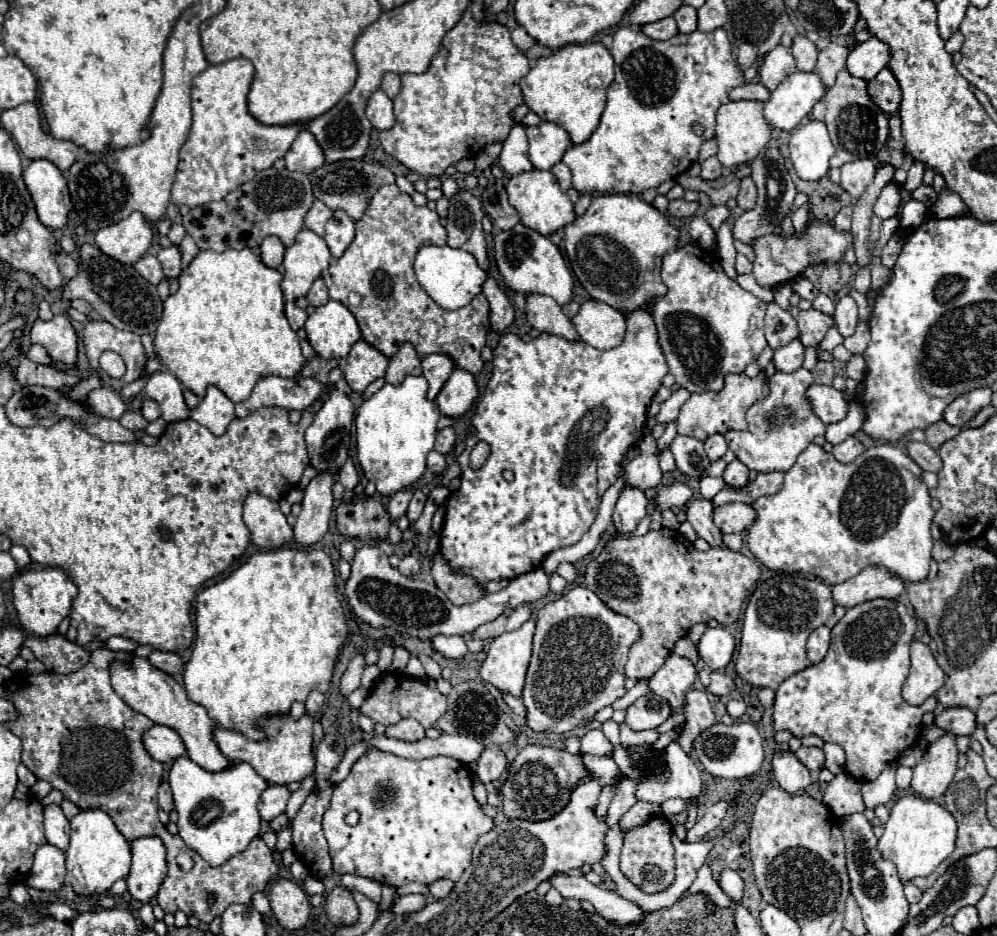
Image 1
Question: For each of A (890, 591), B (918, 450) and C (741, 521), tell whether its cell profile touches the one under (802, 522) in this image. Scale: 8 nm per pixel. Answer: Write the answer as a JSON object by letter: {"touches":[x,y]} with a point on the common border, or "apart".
{"A":{"touches":[869,565]},"B":{"touches":[913,459]},"C":{"touches":[754,516]}}

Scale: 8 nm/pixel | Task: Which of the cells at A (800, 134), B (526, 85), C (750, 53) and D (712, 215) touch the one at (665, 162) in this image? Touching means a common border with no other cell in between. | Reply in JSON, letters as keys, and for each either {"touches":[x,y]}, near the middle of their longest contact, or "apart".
{"A":"apart","B":{"touches":[605,101]},"C":{"touches":[737,61]},"D":"apart"}

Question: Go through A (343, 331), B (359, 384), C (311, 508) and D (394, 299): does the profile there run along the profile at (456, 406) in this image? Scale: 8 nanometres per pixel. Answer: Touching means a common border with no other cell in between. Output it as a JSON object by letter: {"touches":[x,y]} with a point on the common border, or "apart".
{"A":"apart","B":"apart","C":"apart","D":{"touches":[466,370]}}

